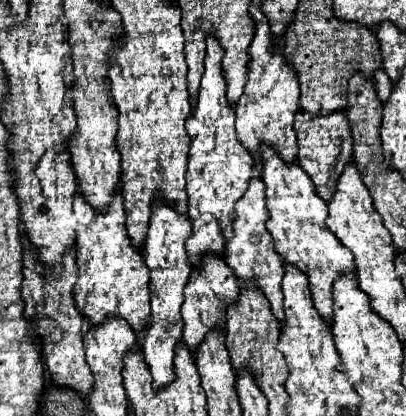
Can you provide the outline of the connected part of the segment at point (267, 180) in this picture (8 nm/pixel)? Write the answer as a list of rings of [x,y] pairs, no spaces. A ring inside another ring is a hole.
[[[261,144],[261,180],[265,184],[265,196],[267,196],[267,230],[273,236],[275,250],[281,254],[285,262],[293,262],[297,268],[301,268],[309,276],[311,294],[315,308],[321,312],[323,318],[331,320],[333,316],[333,296],[331,286],[333,280],[343,272],[353,272],[353,254],[347,246],[341,244],[341,240],[327,228],[325,216],[327,216],[327,204],[321,196],[317,196],[315,184],[311,184],[311,178],[307,172],[299,166],[299,162],[285,162],[279,158],[277,150],[271,146]]]

